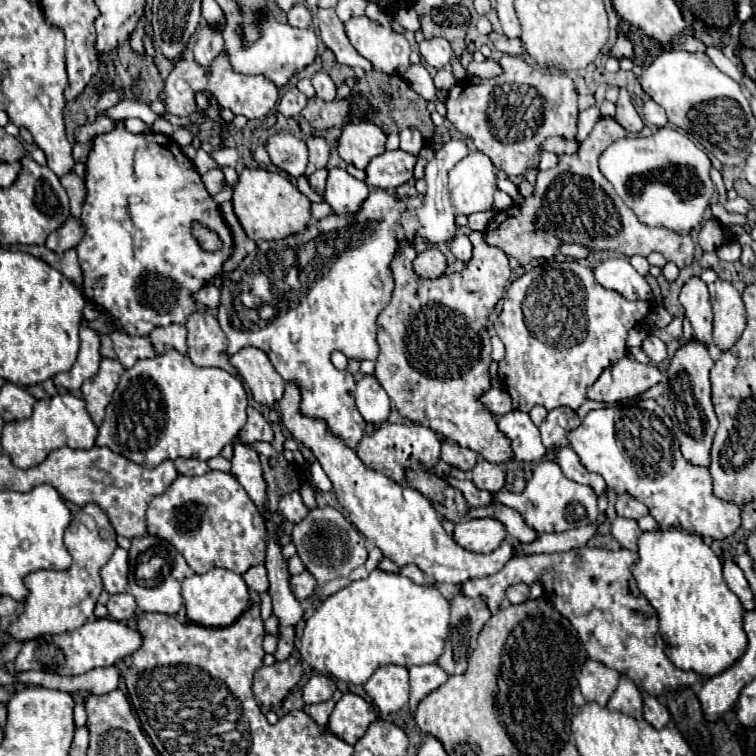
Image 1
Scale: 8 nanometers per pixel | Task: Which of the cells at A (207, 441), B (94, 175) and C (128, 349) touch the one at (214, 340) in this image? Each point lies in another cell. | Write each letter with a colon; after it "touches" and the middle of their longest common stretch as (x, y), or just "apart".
A: touches (209, 366)
B: touches (190, 314)
C: apart

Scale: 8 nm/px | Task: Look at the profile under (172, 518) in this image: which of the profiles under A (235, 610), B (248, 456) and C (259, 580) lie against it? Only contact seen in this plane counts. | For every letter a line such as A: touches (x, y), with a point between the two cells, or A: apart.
A: touches (222, 568)
B: touches (248, 495)
C: touches (253, 566)

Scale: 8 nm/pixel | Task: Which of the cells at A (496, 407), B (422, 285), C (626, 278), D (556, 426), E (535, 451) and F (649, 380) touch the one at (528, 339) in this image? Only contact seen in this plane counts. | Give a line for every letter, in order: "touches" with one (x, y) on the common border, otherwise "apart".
A: touches (508, 394)
B: touches (507, 287)
C: touches (616, 290)
D: touches (563, 406)
E: touches (520, 410)
F: touches (600, 375)

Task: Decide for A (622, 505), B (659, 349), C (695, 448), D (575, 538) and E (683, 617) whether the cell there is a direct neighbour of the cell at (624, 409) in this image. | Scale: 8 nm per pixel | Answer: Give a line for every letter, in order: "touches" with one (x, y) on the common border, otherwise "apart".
A: touches (635, 498)
B: apart
C: touches (682, 453)
D: apart
E: touches (686, 530)

